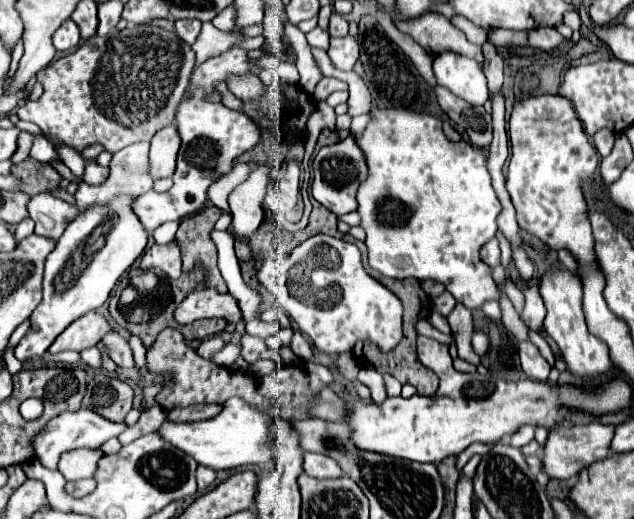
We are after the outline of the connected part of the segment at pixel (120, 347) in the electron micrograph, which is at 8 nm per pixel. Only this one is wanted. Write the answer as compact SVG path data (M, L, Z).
M118 331L106 333L104 339L102 339L102 343L106 345L110 359L112 359L118 367L134 367L132 351L130 351L130 347L128 347L128 339L124 339Z

